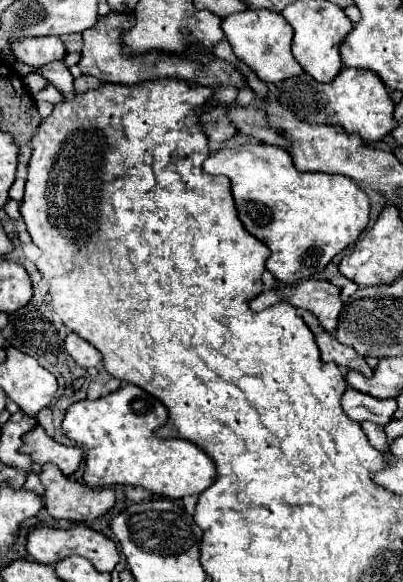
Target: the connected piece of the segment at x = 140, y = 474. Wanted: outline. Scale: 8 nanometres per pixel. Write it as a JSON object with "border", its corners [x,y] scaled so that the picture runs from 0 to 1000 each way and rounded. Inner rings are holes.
{"border":[[[305,662],[236,689],[181,692],[161,710],[156,744],[211,778],[206,823],[221,837],[345,833],[419,857],[494,851],[533,830],[533,796],[474,758],[385,751],[380,741],[409,723],[414,703],[395,686],[340,662]]]}

